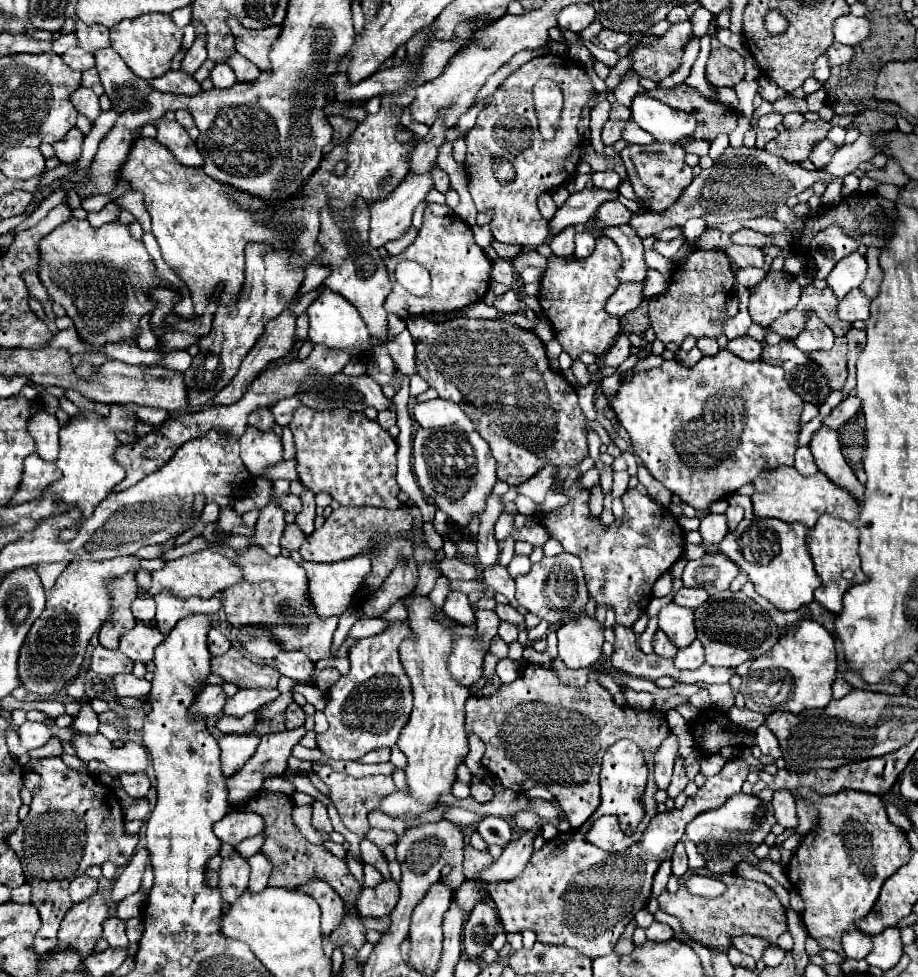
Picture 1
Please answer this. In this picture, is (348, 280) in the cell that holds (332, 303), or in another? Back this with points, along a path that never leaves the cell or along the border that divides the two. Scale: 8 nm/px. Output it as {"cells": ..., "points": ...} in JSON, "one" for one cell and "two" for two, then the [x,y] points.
{"cells":"two","points":[[323,285],[330,288],[333,292],[340,294],[345,300],[348,300],[355,306],[363,322],[367,325],[370,337]]}

